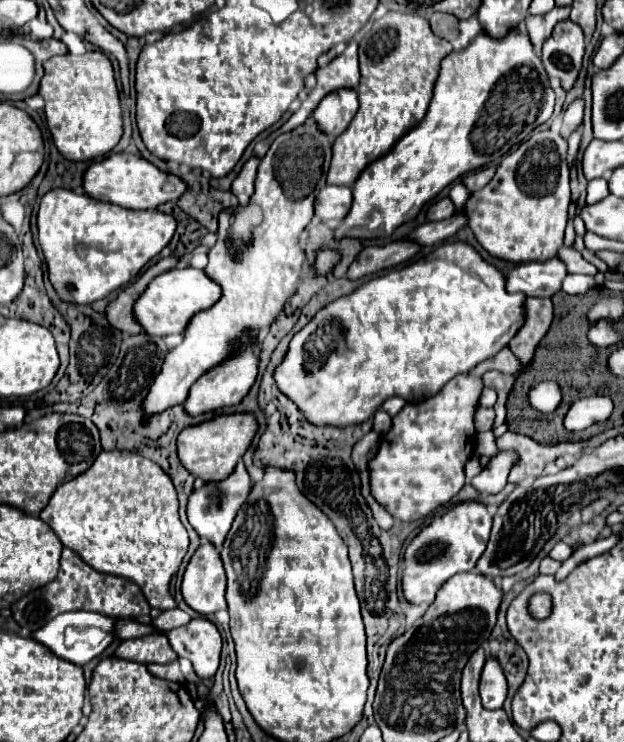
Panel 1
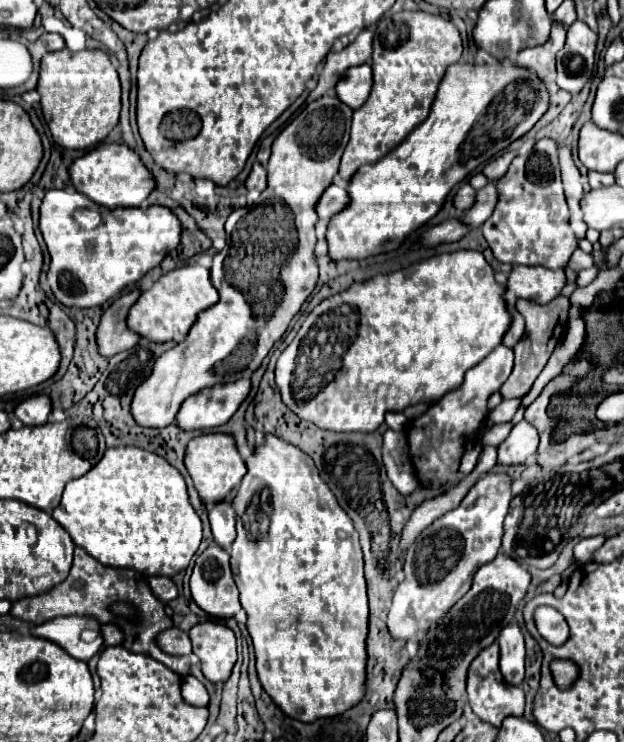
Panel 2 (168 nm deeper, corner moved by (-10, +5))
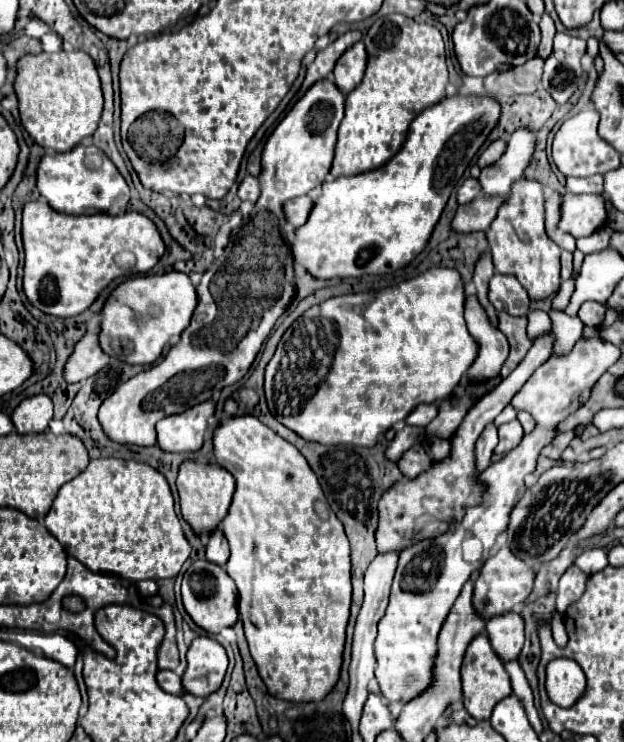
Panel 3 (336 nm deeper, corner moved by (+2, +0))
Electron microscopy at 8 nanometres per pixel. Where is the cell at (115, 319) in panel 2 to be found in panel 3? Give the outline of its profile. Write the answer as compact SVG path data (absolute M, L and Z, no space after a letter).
M100 327L86 333L76 343L76 349L74 349L74 353L68 359L66 369L64 369L64 379L68 379L68 383L84 381L108 365L110 357L100 349L98 333L100 333Z

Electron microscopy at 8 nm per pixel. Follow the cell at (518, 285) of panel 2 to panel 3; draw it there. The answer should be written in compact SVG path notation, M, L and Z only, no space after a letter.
M496 273L490 281L488 299L496 311L506 311L510 315L528 315L530 309L528 291L512 275Z

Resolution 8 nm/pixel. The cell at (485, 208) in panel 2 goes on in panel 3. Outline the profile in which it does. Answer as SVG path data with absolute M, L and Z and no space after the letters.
M516 129L508 141L506 153L492 165L486 167L478 181L482 187L482 195L496 197L508 195L508 187L512 181L520 179L530 157L534 151L534 131L530 129Z

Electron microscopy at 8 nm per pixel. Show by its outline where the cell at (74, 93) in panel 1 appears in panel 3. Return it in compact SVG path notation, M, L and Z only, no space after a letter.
M60 51L60 53L38 53L38 55L24 55L18 61L18 77L14 91L20 101L20 119L24 129L30 137L44 149L54 151L70 151L76 147L84 137L92 135L98 127L102 115L102 85L98 77L98 69L94 59L84 51Z

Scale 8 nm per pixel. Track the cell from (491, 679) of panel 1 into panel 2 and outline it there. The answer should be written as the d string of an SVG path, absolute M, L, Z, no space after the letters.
M516 622L506 626L500 636L500 670L506 682L518 686L524 680L524 660L526 660L526 646L524 634Z

